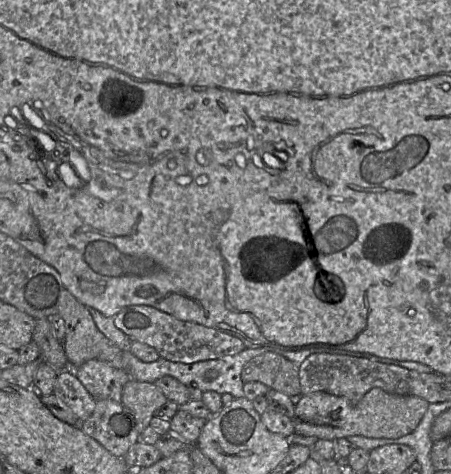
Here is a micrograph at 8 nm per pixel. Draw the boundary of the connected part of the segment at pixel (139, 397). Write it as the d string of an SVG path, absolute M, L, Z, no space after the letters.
M131 379L122 390L121 403L133 414L138 433L149 425L155 410L167 400L154 383Z

